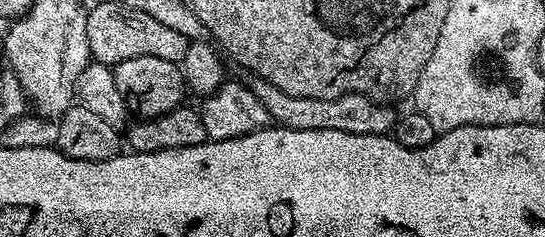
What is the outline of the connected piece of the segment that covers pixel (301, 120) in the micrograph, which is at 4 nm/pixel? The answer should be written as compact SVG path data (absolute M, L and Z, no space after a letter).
M254 77L248 86L254 90L256 97L264 101L264 109L268 109L271 120L275 124L292 129L340 129L344 133L360 133L361 135L385 135L393 132L396 111L393 106L378 103L363 95L341 95L335 99L313 99L312 97L292 97L276 85L266 83Z

